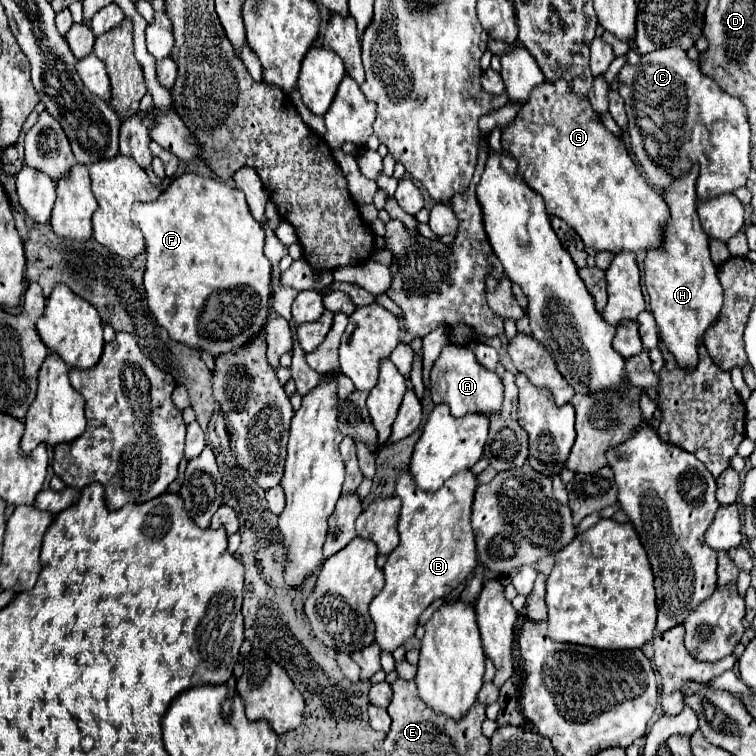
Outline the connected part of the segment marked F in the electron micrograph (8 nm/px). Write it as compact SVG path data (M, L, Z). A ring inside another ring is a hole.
M182 174L182 176L172 180L168 190L164 190L156 202L136 202L133 205L132 212L136 226L142 230L144 238L146 238L146 272L144 272L146 300L148 300L148 306L150 306L152 314L156 316L158 324L164 326L174 340L184 342L184 344L188 344L196 350L206 350L212 356L218 356L220 352L232 352L236 346L246 344L256 334L256 328L262 328L266 324L266 320L268 320L266 302L268 302L268 296L270 296L272 264L264 256L264 230L254 220L254 216L252 216L252 212L246 204L244 192L240 192L238 188L232 188L232 186L220 182L220 180L214 180L214 178L204 178L204 176L198 176L198 174Z

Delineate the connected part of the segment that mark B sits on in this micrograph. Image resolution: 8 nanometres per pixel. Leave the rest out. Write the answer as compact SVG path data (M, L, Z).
M404 470L396 482L396 494L402 500L402 514L398 520L400 544L388 554L384 566L386 586L370 604L370 618L376 626L374 642L382 652L394 652L404 646L416 632L422 612L438 598L450 596L462 580L476 568L476 544L470 526L470 510L474 490L478 486L476 476L460 472L440 488L440 492L420 492L408 470Z

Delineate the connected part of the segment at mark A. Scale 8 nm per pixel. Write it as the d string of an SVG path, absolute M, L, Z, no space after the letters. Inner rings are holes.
M446 344L442 348L442 354L434 362L430 382L432 382L432 388L430 388L432 402L434 404L446 404L450 408L450 414L456 418L466 416L466 414L494 416L502 410L502 400L504 400L502 380L494 372L484 370L476 362L476 356L464 346Z

